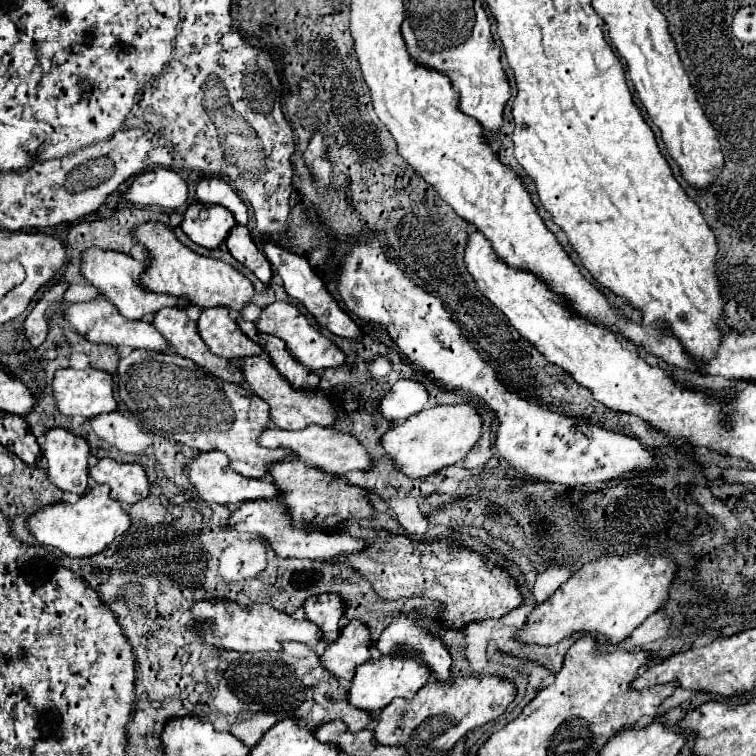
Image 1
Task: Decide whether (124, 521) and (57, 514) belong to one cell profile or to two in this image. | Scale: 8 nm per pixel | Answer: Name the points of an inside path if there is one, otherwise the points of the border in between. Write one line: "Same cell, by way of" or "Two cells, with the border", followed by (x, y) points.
Same cell, by way of (100, 527)

